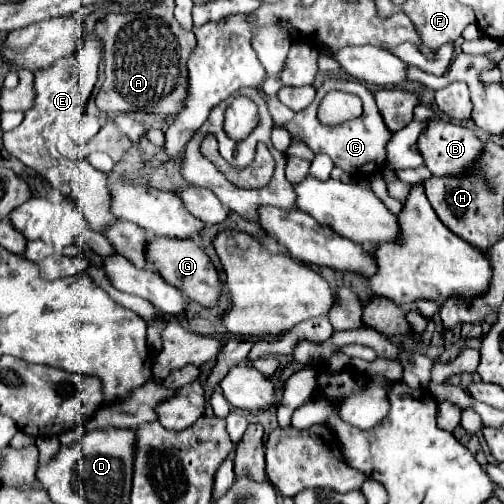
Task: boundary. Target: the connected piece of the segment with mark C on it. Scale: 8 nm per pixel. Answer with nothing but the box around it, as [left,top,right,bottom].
[265,78,391,176]

